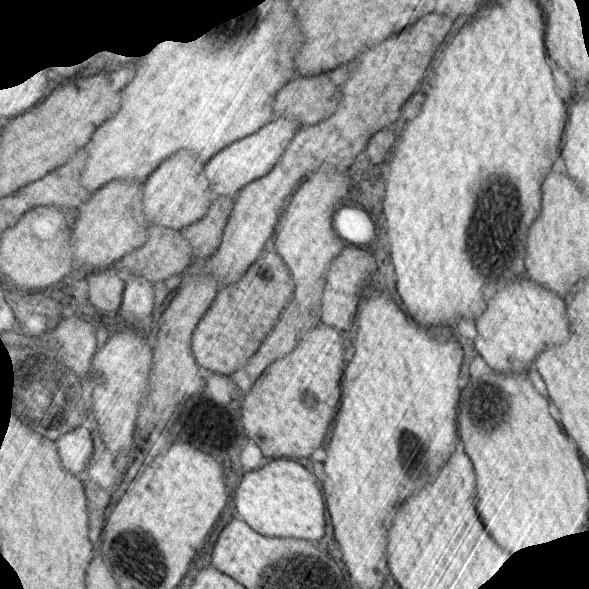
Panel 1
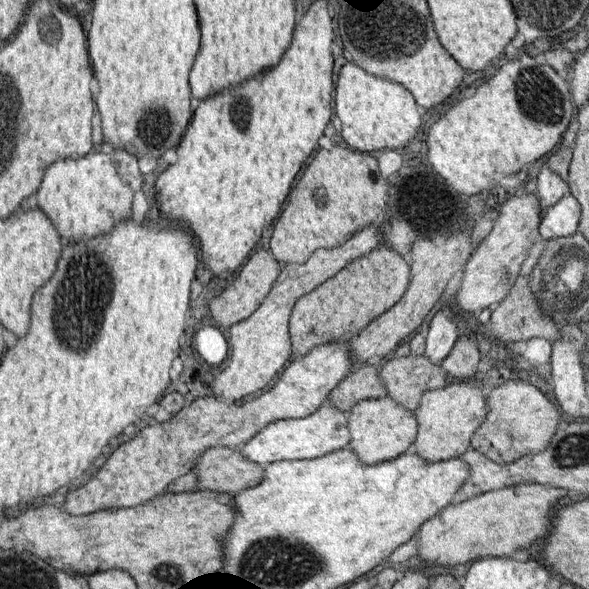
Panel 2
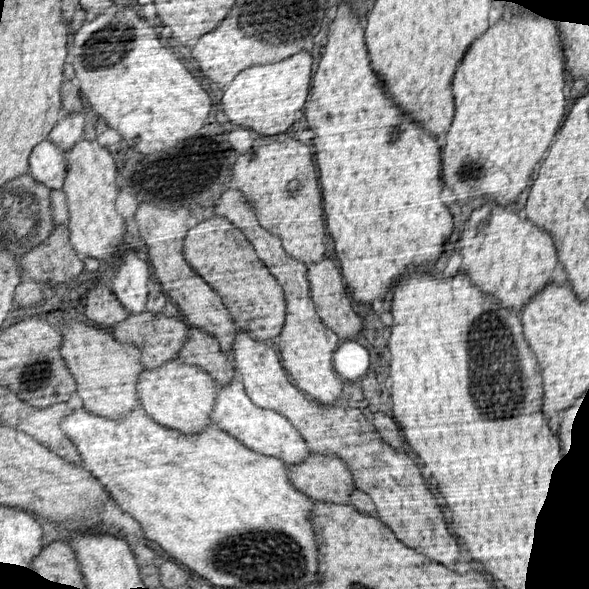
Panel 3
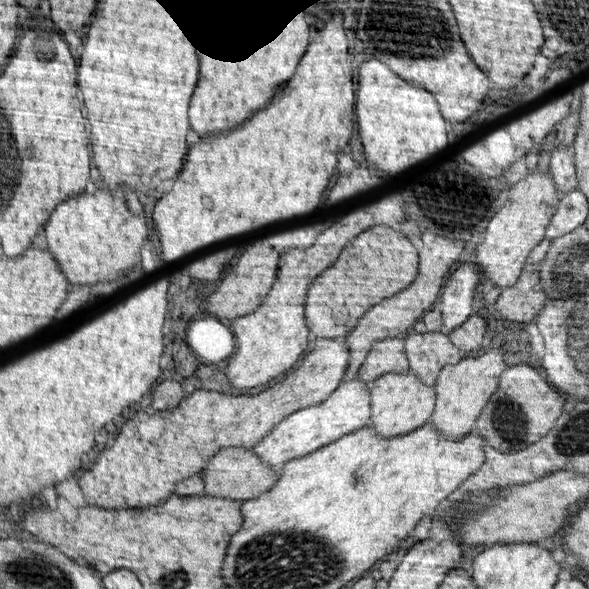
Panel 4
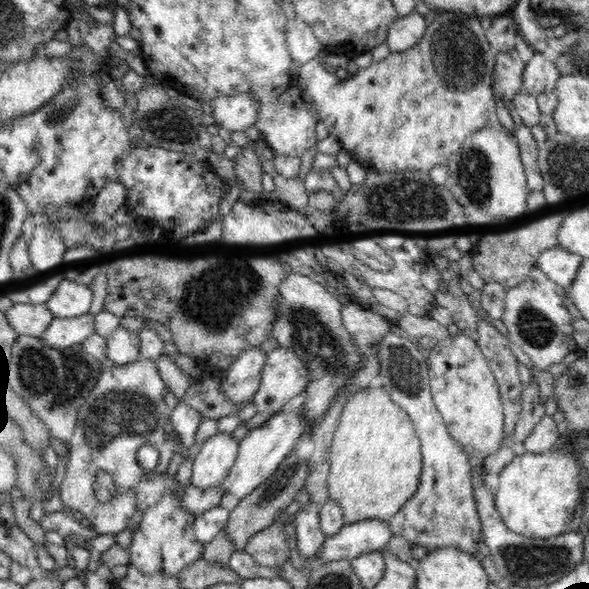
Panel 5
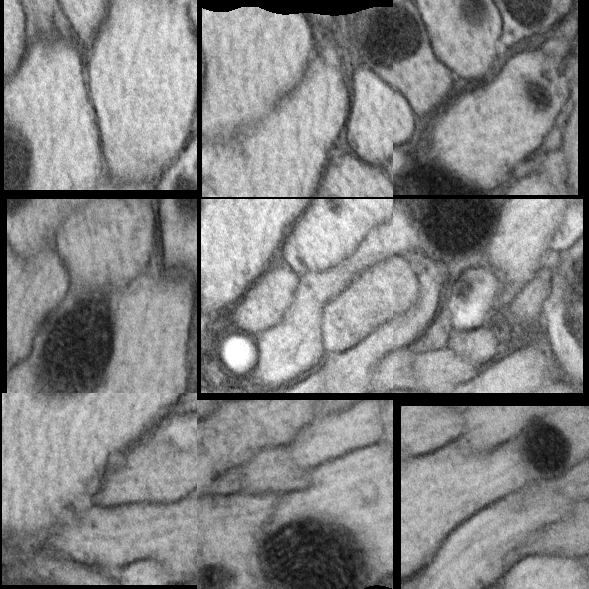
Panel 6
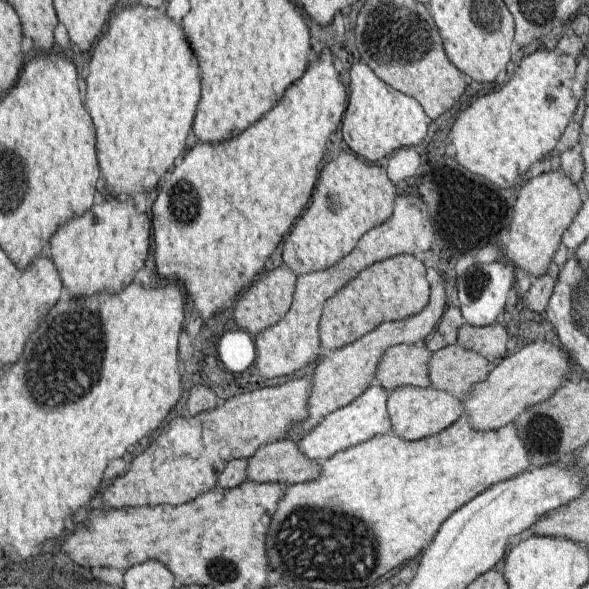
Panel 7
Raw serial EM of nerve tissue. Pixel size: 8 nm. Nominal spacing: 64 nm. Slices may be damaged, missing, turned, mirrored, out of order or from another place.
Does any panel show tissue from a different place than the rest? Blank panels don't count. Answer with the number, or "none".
5

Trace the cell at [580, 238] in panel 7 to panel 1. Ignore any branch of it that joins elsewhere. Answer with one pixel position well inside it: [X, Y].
[75, 447]

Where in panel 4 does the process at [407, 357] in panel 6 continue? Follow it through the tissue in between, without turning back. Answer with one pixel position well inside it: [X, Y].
[392, 356]

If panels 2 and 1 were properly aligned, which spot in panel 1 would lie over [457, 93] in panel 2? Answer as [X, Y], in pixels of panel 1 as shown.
[211, 540]

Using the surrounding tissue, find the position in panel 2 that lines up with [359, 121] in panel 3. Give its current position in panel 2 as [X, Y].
[278, 116]

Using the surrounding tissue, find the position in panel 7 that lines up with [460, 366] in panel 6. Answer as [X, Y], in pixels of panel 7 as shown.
[467, 364]

